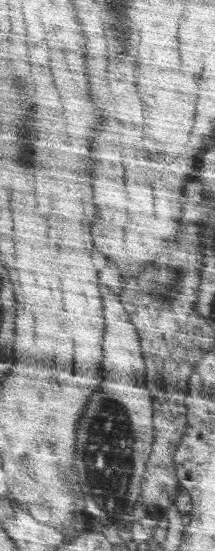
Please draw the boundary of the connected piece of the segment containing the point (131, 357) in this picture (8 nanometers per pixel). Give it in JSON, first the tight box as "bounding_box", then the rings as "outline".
{"bounding_box":[103,288,147,380],"outline":[[[103,288],[107,306],[107,342],[105,342],[105,370],[109,374],[135,374],[133,380],[147,378],[145,358],[141,356],[141,336],[131,322],[131,314],[121,304],[119,296]]]}

